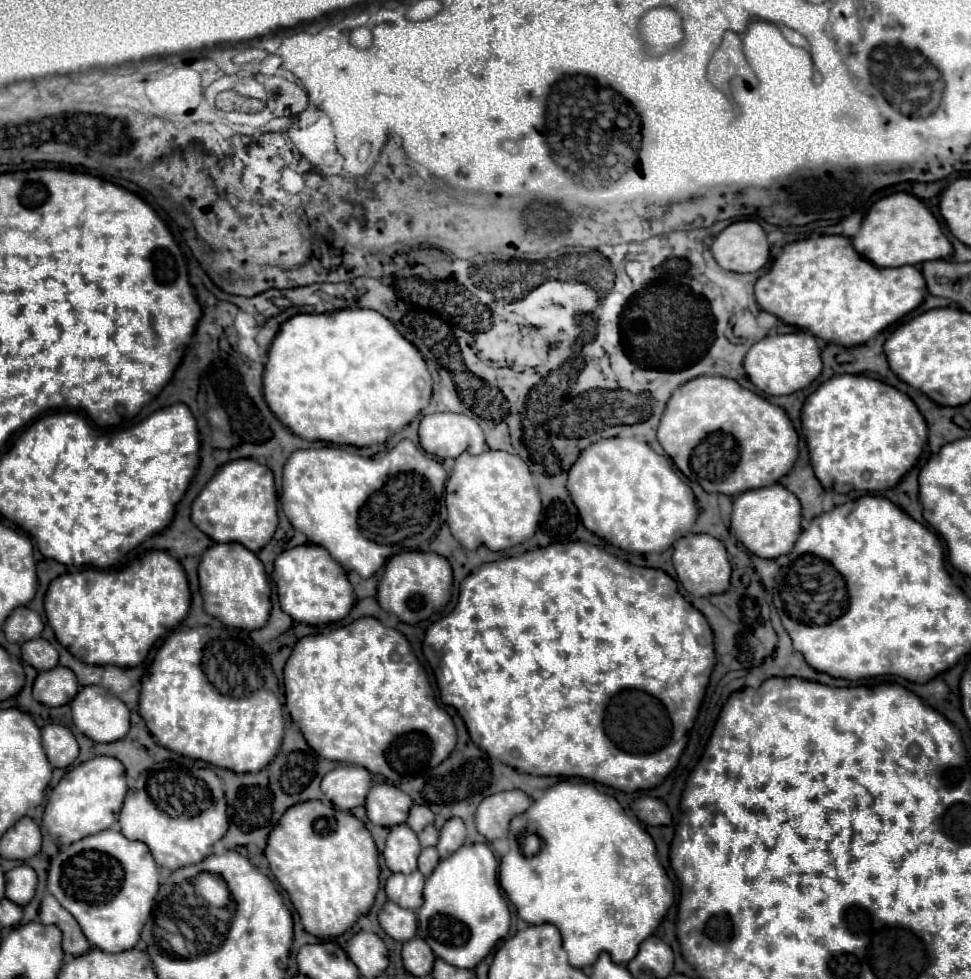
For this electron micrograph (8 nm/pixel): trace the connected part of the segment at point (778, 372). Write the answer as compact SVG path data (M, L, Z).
M799 331L799 333L778 334L765 337L749 347L743 367L747 371L749 381L763 391L765 395L789 395L811 385L821 373L821 351L817 347L815 335Z

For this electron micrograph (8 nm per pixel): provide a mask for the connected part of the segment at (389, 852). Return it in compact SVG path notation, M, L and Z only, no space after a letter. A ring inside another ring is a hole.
M401 823L399 827L391 827L391 833L387 837L383 857L387 867L393 873L411 873L417 869L417 857L419 857L419 839L407 823Z

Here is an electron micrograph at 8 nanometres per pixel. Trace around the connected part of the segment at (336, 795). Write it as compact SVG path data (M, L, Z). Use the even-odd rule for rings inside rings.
M339 765L321 781L321 791L341 811L365 805L371 787L371 773L359 765Z

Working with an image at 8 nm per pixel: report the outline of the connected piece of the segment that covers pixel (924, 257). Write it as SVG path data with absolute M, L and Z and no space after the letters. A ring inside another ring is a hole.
M893 193L871 205L859 233L853 237L855 251L877 267L917 265L931 259L947 259L953 253L949 239L943 235L931 211L909 193Z

